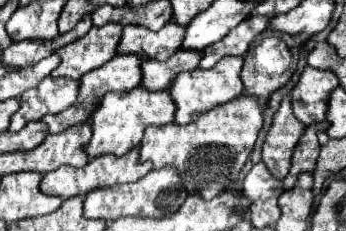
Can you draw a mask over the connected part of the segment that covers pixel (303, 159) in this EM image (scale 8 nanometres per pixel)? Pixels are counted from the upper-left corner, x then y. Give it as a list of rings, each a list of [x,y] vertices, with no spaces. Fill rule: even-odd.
[[[319,122],[319,124],[311,124],[305,134],[301,136],[295,152],[293,152],[293,162],[291,162],[291,170],[289,176],[283,180],[285,182],[285,190],[291,190],[293,184],[297,184],[297,176],[301,172],[313,172],[313,166],[317,164],[317,156],[319,156],[319,142],[317,142],[317,132],[327,130],[329,124],[327,122]]]

